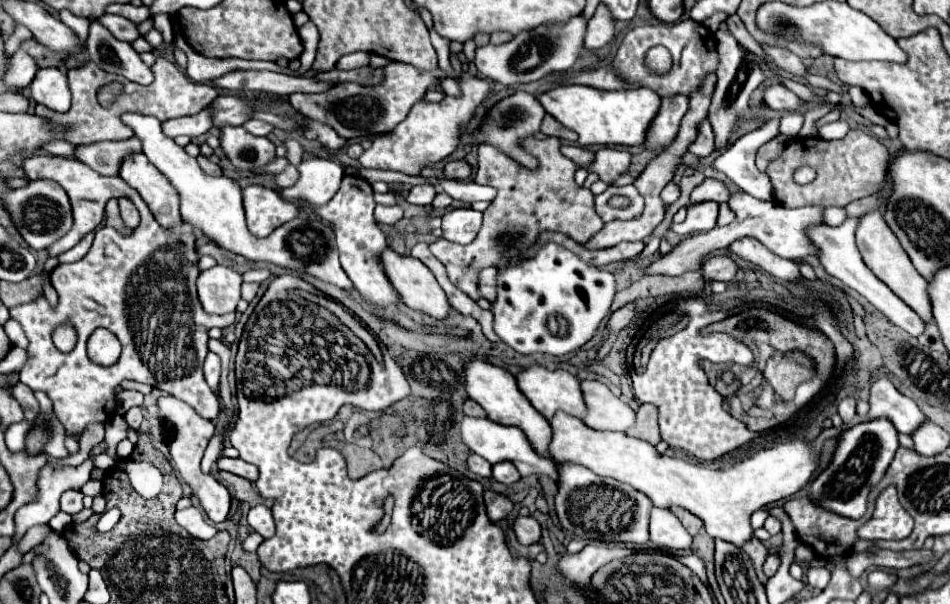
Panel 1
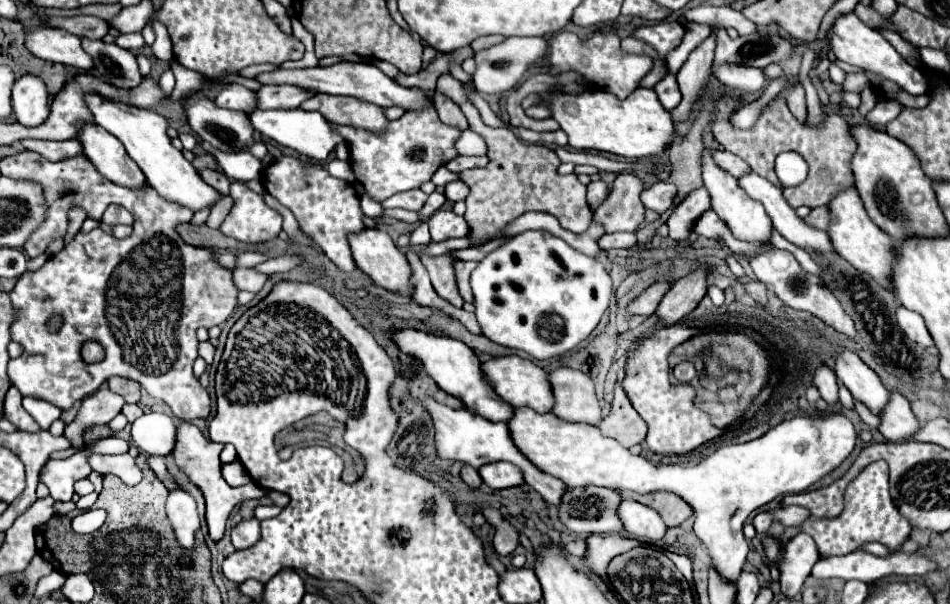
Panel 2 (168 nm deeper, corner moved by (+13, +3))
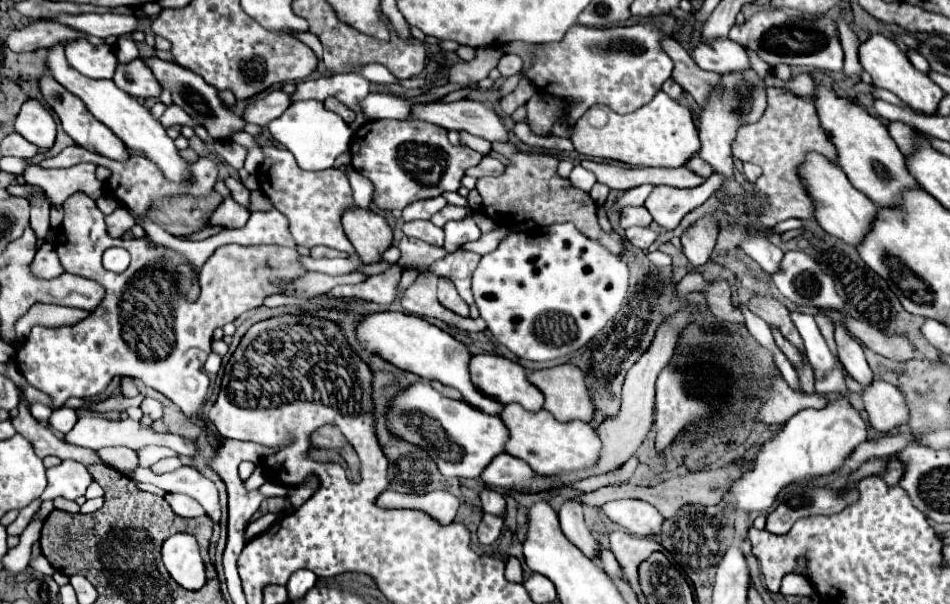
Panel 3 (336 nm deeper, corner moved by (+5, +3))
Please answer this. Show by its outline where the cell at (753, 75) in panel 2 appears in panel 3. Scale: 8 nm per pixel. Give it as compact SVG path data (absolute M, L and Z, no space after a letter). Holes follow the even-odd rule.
M717 39L717 43L699 41L693 49L693 61L705 71L715 71L721 75L751 69L745 49L737 43L729 43L729 39Z

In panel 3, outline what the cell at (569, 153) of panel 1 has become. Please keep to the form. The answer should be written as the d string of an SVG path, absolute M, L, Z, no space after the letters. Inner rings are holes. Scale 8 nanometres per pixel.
M693 155L693 157L685 163L685 167L687 167L689 171L697 173L699 177L709 177L709 175L711 175L711 167L709 167L699 155Z

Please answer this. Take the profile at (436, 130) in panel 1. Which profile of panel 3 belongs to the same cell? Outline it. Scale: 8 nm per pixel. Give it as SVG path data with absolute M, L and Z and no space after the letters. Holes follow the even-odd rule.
M367 121L361 125L351 143L351 165L367 177L373 187L373 203L379 209L403 209L407 203L437 197L443 191L457 191L465 169L481 161L481 153L455 147L447 139L447 129L425 121Z

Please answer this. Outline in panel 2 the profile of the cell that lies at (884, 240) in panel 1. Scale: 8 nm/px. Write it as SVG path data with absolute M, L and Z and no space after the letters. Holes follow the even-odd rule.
M855 187L851 189L843 189L839 191L831 201L829 201L829 227L827 227L827 235L835 247L835 251L849 261L857 271L869 273L873 275L873 279L877 279L877 283L881 283L883 287L891 289L889 285L889 277L891 277L891 265L895 261L895 255L891 253L893 247L893 239L889 239L889 235L885 235L885 231L881 231L867 215L863 201L857 193Z

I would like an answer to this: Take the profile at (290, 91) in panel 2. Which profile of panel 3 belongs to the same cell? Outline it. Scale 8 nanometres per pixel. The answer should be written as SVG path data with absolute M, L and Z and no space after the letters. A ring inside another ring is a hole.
M355 73L305 79L305 81L297 83L297 89L291 95L291 101L301 101L301 99L325 101L327 97L335 97L341 103L345 103L349 109L355 111L357 116L350 127L356 131L365 123L361 101L369 95L369 87L371 87L371 83L367 79L363 79L361 75L355 75Z

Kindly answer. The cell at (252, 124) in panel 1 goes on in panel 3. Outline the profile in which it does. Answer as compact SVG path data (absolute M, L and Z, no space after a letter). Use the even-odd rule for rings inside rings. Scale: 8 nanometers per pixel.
M297 101L297 103L291 103L285 113L277 119L273 119L269 125L269 131L273 135L275 141L283 143L297 159L299 167L301 169L307 169L307 171L321 171L321 169L329 169L333 167L335 159L349 151L349 143L351 143L351 127L335 113L327 111L323 107L321 101Z

